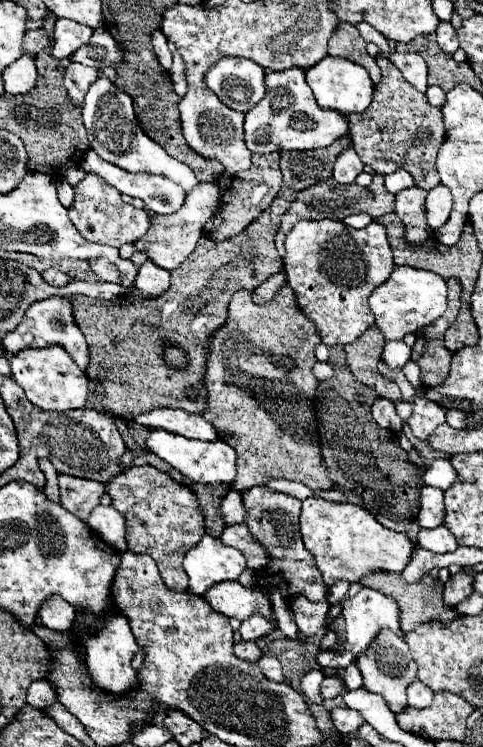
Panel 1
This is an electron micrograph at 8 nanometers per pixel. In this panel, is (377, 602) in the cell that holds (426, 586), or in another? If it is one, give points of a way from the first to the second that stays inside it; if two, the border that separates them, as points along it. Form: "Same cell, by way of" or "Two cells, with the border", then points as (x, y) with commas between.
Two cells, with the border (364, 587), (375, 588), (376, 590), (383, 592), (385, 595), (391, 596), (400, 605), (400, 633)

